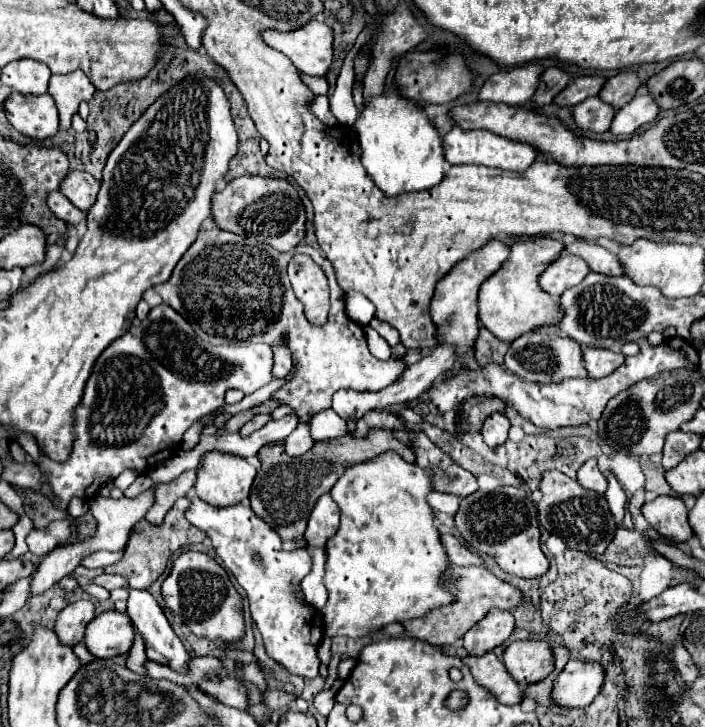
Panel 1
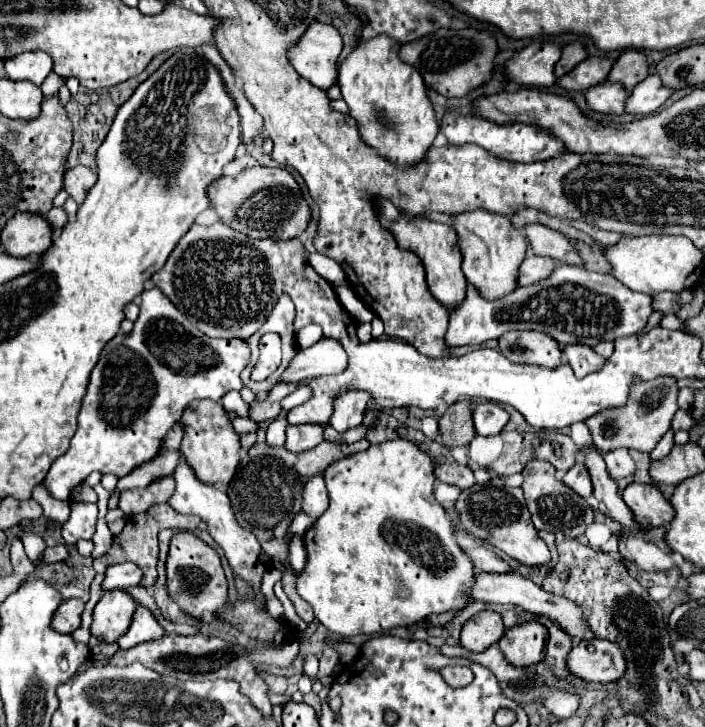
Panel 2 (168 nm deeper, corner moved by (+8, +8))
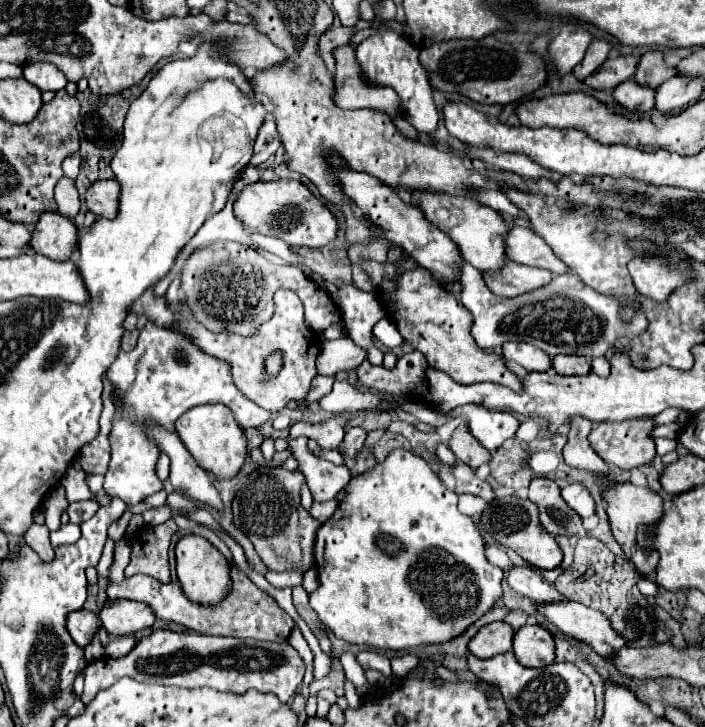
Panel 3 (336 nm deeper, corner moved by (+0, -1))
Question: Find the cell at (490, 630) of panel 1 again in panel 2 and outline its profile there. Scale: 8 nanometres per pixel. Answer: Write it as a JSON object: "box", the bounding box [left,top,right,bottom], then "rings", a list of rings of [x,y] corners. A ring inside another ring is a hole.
{"box":[460,610,504,652],"rings":[[[482,610],[474,614],[464,626],[460,634],[460,646],[472,650],[472,652],[482,652],[484,648],[492,646],[498,642],[504,634],[504,624],[502,616],[494,610]]]}

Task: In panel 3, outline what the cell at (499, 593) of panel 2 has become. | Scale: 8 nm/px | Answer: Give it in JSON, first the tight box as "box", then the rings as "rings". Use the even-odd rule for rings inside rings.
{"box":[538,603,626,657],"rings":[[[548,603],[538,605],[538,611],[546,615],[546,619],[556,629],[578,641],[592,645],[592,649],[604,657],[616,655],[616,651],[626,645],[626,639],[612,629],[612,623],[604,613],[582,603]]]}

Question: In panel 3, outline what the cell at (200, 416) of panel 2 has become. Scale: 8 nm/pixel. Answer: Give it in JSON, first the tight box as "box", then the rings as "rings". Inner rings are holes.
{"box":[176,405,246,479],"rings":[[[198,405],[186,411],[176,421],[176,433],[192,453],[196,463],[204,467],[204,471],[212,473],[216,479],[232,479],[244,465],[246,459],[246,435],[242,427],[236,423],[232,411],[224,405]]]}

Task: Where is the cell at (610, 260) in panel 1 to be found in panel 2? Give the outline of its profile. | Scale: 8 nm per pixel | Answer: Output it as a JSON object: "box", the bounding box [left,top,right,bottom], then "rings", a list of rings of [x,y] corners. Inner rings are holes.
{"box":[524,224,584,266],"rings":[[[528,224],[524,234],[530,242],[530,248],[538,256],[550,256],[558,262],[568,262],[574,266],[582,266],[584,260],[574,246],[574,240],[566,238],[562,232],[556,232],[544,224]]]}

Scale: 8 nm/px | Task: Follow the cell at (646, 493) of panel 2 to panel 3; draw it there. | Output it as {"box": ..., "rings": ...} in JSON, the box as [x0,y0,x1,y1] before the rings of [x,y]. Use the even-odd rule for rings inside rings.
{"box":[602,483,662,577],"rings":[[[610,483],[602,491],[602,499],[604,499],[604,505],[606,505],[606,515],[608,515],[614,539],[620,543],[626,557],[636,565],[638,575],[648,577],[656,569],[658,559],[656,559],[656,551],[650,553],[650,557],[648,557],[646,551],[636,545],[636,529],[638,529],[638,525],[644,525],[644,523],[652,525],[660,519],[660,515],[662,515],[662,497],[658,493],[654,493],[650,487],[636,487],[632,483]]]}

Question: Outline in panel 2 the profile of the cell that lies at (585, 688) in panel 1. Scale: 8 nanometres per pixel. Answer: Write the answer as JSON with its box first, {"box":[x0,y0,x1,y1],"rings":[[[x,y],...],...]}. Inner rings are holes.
{"box":[566,640,626,684],"rings":[[[592,640],[590,648],[588,642],[578,642],[568,652],[566,662],[572,676],[600,684],[618,680],[626,670],[626,662],[620,648],[608,640],[596,640],[596,642]]]}

